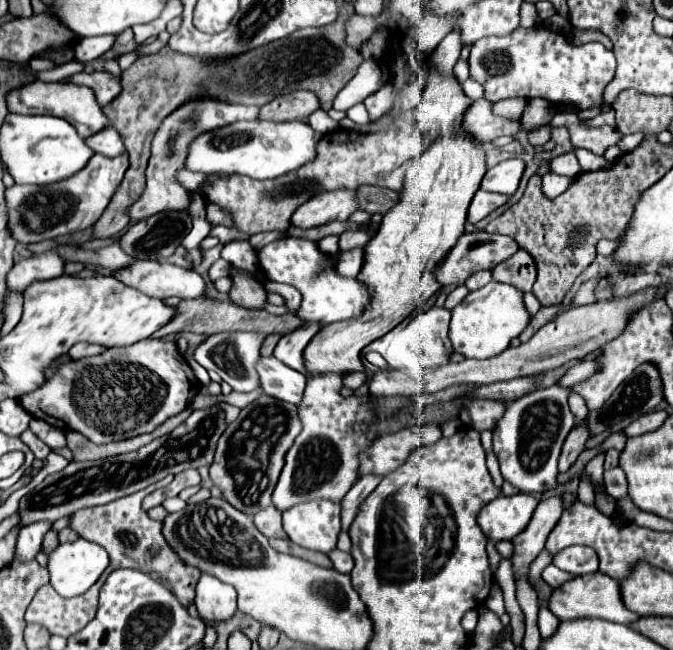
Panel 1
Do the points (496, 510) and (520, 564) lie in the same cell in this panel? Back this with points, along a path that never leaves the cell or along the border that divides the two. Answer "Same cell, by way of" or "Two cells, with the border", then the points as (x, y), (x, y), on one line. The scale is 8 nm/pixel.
Two cells, with the border (511, 540), (519, 535), (519, 533), (524, 532), (525, 527), (531, 521), (539, 501)

